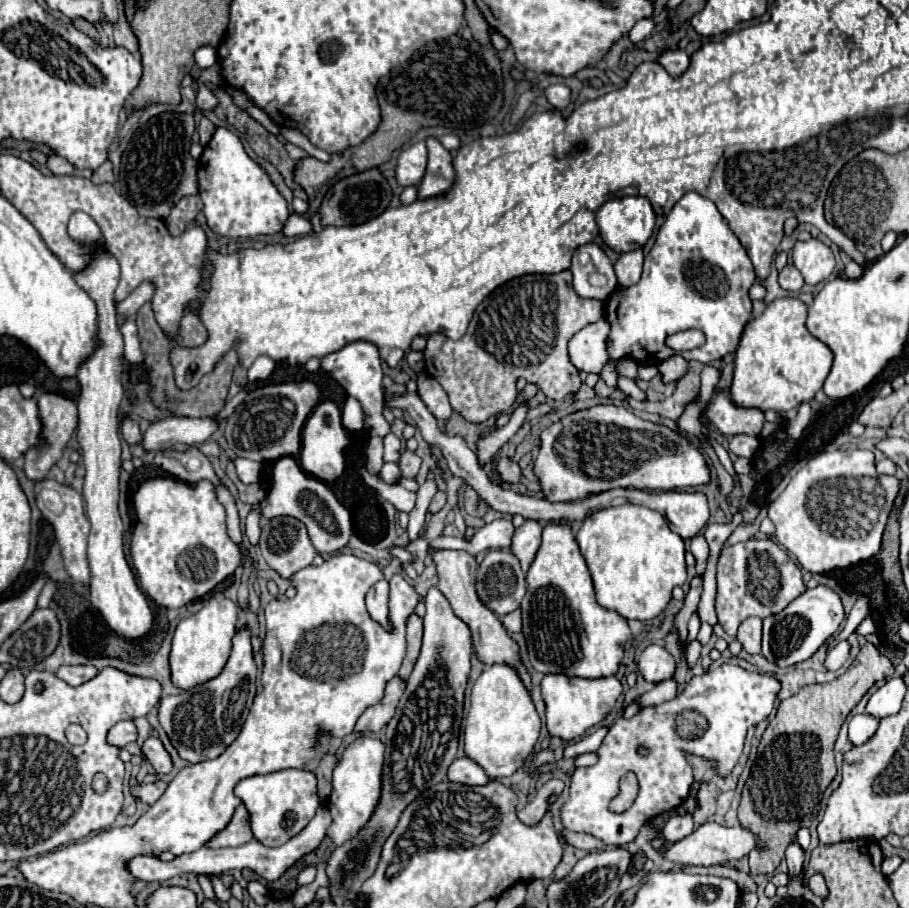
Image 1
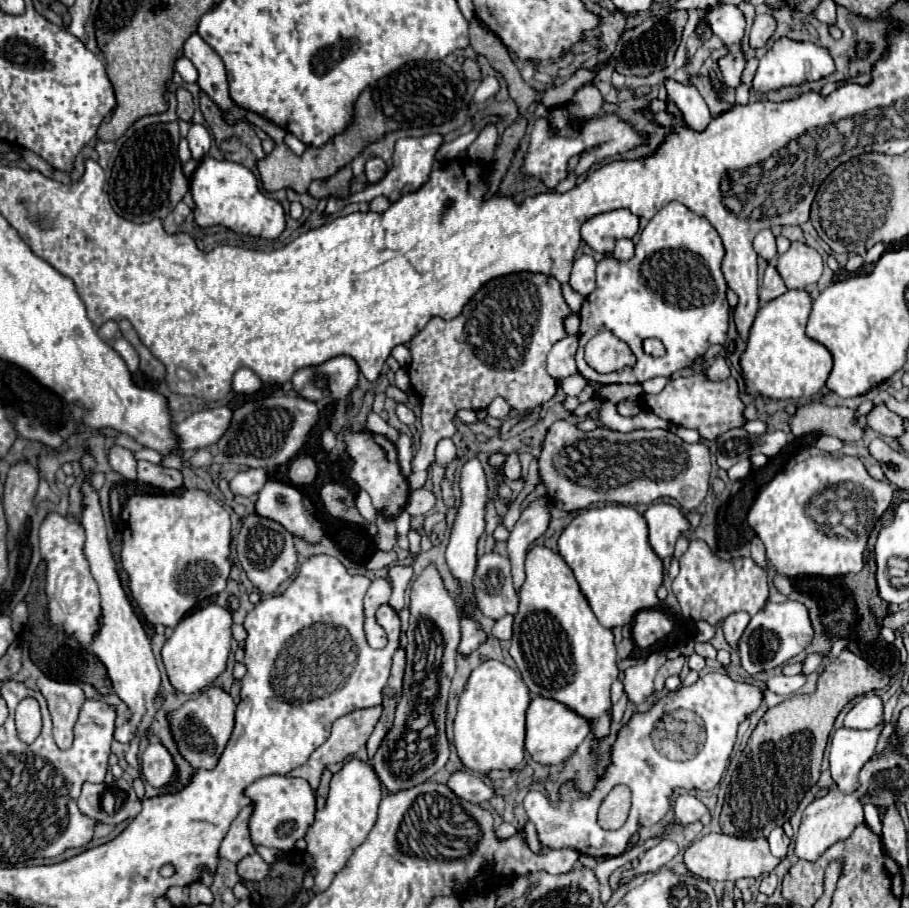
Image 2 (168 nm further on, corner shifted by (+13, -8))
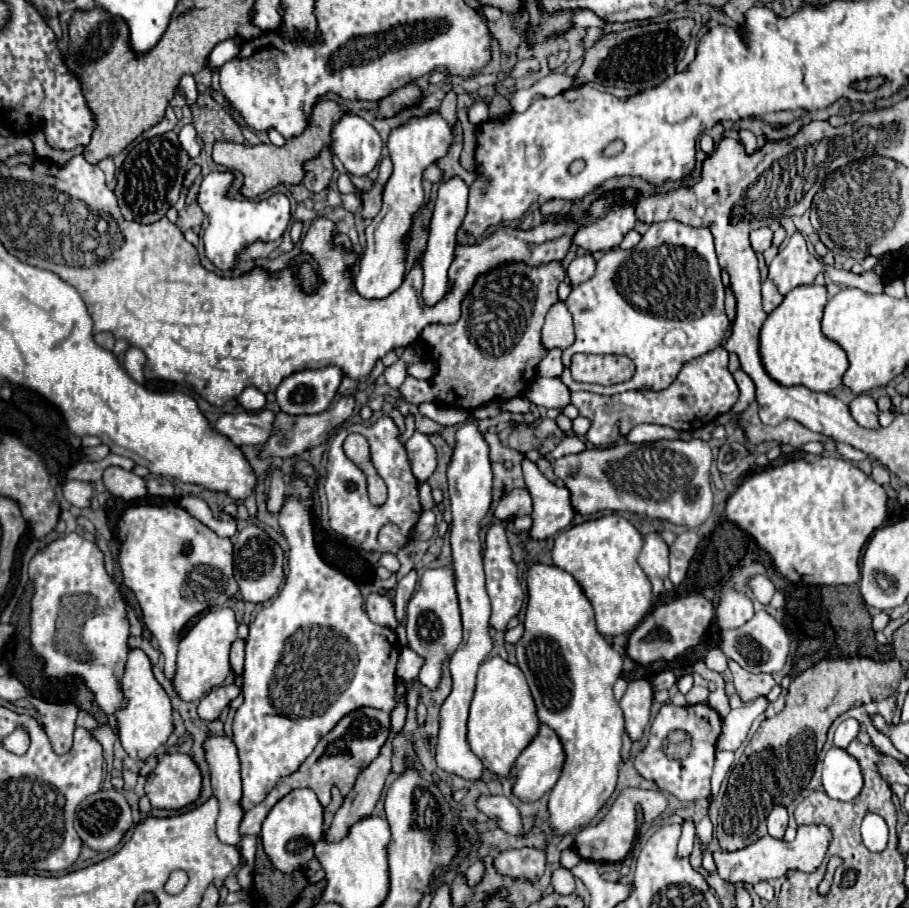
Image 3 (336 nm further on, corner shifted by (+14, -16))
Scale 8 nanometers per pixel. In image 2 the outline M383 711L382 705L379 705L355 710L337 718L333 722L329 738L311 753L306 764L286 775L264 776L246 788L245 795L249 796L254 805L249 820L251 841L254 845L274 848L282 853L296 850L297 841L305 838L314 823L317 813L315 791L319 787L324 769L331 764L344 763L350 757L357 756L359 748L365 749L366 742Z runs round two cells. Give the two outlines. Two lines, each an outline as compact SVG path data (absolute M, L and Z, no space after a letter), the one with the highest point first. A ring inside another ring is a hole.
M379 705L373 706L372 708L355 710L354 712L349 712L349 714L345 714L345 716L341 716L341 718L337 718L333 722L329 738L327 738L326 742L311 753L311 757L309 757L306 764L295 768L292 772L288 772L286 776L303 778L303 780L309 782L314 791L317 791L321 775L323 775L324 769L327 769L327 766L340 762L344 763L350 757L357 756L359 754L357 752L359 748L361 750L365 749L366 742L369 740L383 711L382 705Z
M286 775L264 776L247 787L245 795L249 796L254 805L249 820L253 844L274 848L282 853L296 850L297 841L305 838L317 813L315 791L309 782Z

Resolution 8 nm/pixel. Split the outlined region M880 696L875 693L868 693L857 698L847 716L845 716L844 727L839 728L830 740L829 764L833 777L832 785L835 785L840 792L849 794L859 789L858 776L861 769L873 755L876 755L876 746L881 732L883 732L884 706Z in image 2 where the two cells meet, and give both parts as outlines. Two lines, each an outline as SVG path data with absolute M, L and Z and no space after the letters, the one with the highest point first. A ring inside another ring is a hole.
M868 693L857 698L844 720L844 728L851 730L868 730L881 724L884 706L880 696Z
M885 722L868 730L839 728L830 740L829 764L832 785L840 792L849 794L859 789L858 776L873 755Z

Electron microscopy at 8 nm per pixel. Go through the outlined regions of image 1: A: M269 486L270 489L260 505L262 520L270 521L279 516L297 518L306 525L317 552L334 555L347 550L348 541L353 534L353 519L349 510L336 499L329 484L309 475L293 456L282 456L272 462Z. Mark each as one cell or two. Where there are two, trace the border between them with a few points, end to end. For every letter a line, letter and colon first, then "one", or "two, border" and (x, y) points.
A: one

